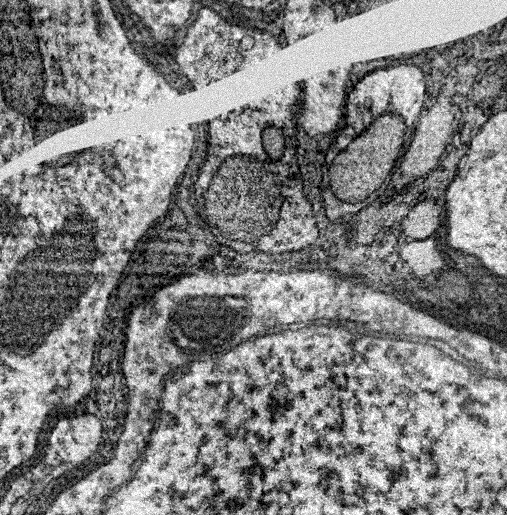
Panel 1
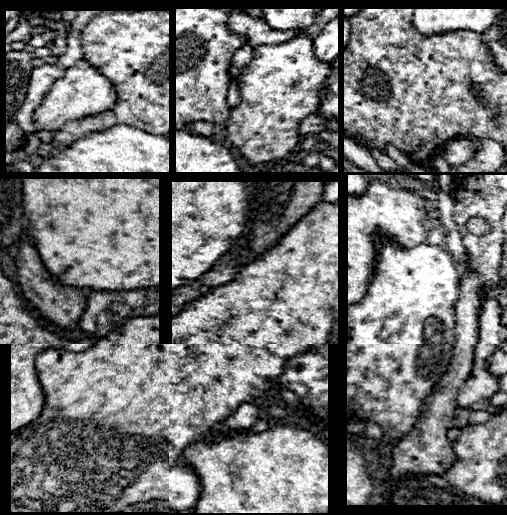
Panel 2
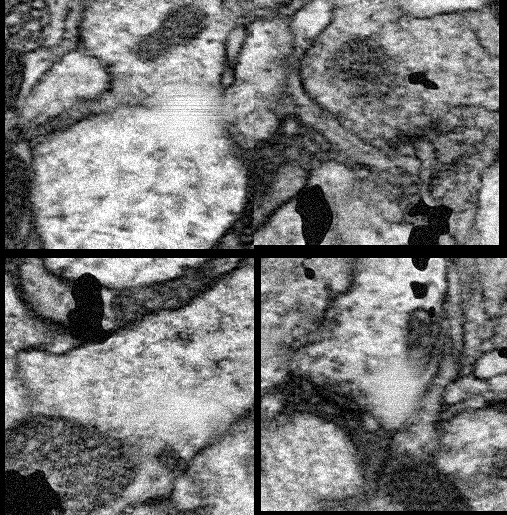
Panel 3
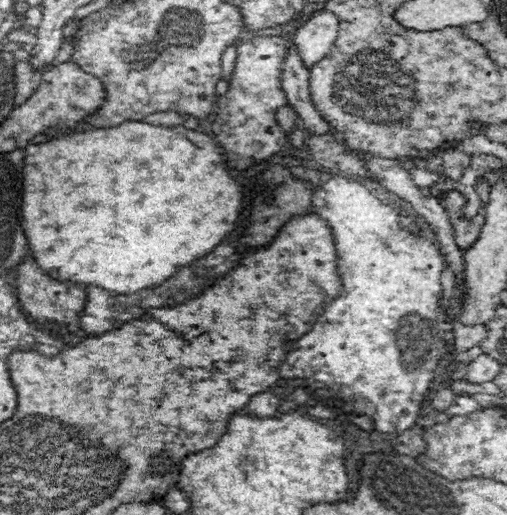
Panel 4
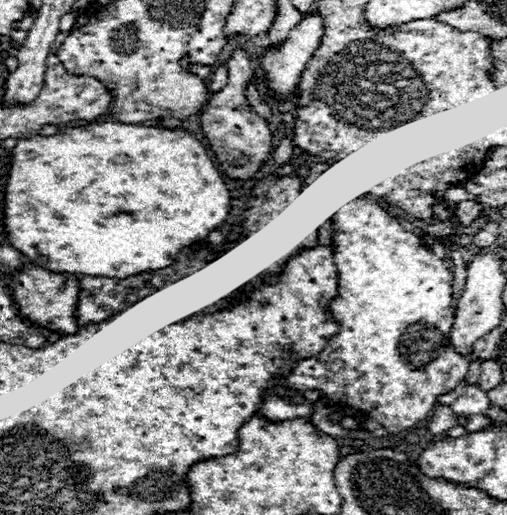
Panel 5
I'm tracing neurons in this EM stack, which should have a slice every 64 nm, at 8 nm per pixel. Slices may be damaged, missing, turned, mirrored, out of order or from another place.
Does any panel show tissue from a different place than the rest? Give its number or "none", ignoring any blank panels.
1

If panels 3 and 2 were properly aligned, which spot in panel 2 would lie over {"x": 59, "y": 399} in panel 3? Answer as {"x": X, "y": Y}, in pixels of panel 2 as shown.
{"x": 65, "y": 400}

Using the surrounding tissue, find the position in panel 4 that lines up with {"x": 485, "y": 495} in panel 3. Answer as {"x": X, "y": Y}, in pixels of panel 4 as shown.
{"x": 478, "y": 499}

